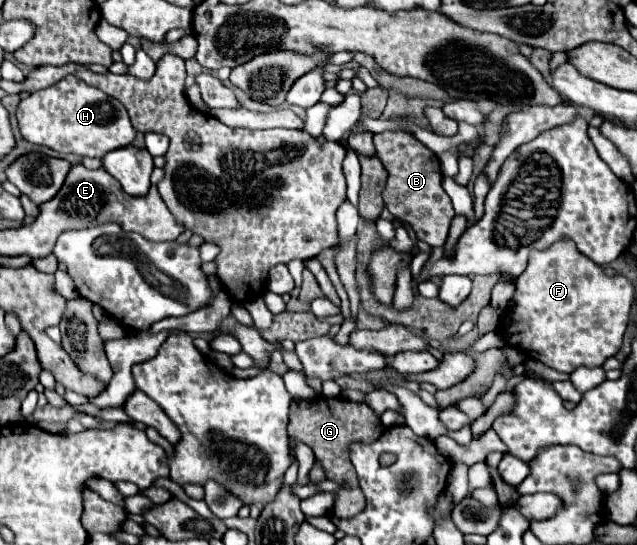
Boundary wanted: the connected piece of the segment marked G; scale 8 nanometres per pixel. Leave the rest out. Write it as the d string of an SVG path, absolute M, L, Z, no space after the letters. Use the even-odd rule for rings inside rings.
M317 398L317 400L293 400L289 412L289 436L305 442L313 448L315 458L323 464L329 480L345 482L347 488L337 492L337 500L333 506L333 516L339 520L353 518L365 510L365 496L357 484L357 474L349 458L349 444L353 442L373 442L381 436L381 430L375 428L377 416L373 410L367 410L367 404L351 402L345 398Z

